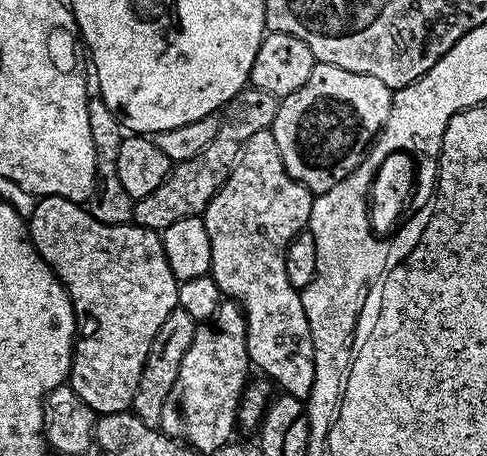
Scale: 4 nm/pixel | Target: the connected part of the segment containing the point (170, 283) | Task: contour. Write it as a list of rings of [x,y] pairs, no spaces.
[[[59,196],[41,197],[28,218],[28,227],[34,248],[66,287],[74,307],[76,339],[68,381],[70,388],[80,394],[96,414],[107,416],[127,411],[133,405],[152,338],[156,338],[156,330],[160,330],[164,318],[178,307],[180,282],[172,274],[172,266],[168,266],[161,235],[133,222],[105,224],[92,218],[92,214],[75,200]]]

